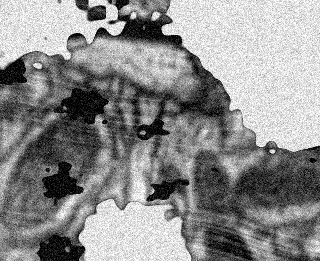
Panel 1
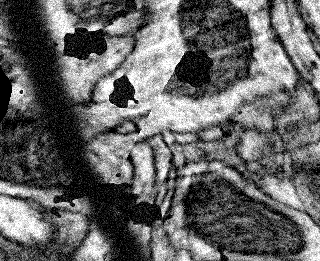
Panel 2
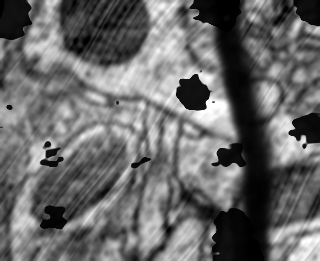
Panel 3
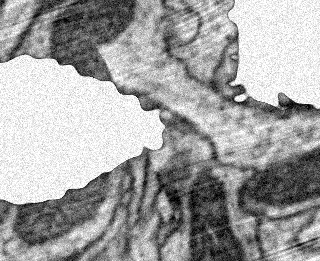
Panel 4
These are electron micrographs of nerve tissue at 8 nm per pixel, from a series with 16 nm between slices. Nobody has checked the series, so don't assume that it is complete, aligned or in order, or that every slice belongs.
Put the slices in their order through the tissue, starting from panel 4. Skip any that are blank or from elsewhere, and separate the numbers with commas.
4, 3, 2, 1

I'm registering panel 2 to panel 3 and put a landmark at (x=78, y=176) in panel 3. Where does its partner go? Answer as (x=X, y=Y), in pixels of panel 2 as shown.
(x=237, y=212)

